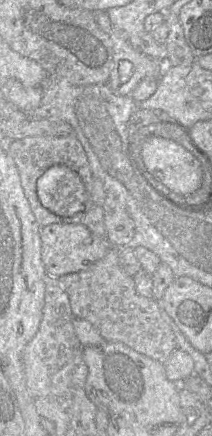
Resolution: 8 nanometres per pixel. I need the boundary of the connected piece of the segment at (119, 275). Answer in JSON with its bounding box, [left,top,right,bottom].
[59,248,177,363]

